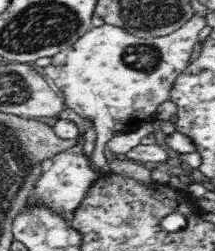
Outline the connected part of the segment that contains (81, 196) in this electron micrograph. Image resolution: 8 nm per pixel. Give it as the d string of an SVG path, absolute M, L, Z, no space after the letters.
M78 134L76 139L72 141L70 149L64 149L64 151L57 153L47 164L42 177L36 181L36 187L30 196L32 199L27 199L30 204L33 204L36 200L42 200L44 204L48 204L50 208L54 210L60 210L67 215L70 215L78 205L84 201L90 187L98 181L101 173L96 172L92 166L90 166L90 160L88 155L84 152L84 145L86 139L83 134Z

